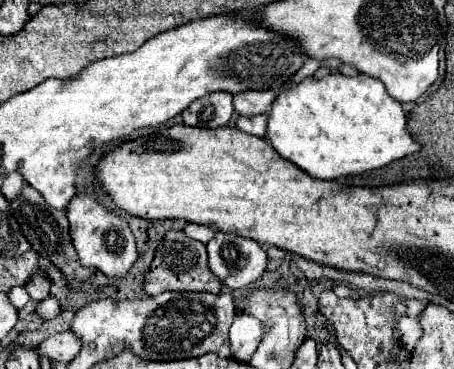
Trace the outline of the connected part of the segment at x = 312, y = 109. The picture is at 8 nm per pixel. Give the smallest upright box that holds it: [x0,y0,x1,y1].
[266,74,420,180]

